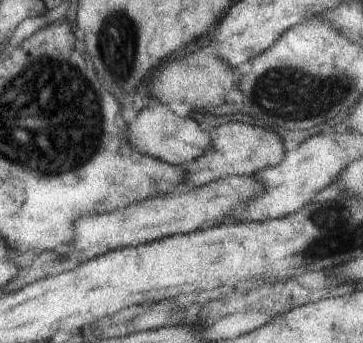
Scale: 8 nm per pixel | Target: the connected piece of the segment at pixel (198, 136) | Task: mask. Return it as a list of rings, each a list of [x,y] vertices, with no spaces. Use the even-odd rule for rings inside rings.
[[[154,103],[140,111],[137,119],[128,128],[130,142],[135,149],[184,169],[204,156],[212,147],[213,134],[206,132],[197,120],[179,117],[168,105],[161,103]]]

